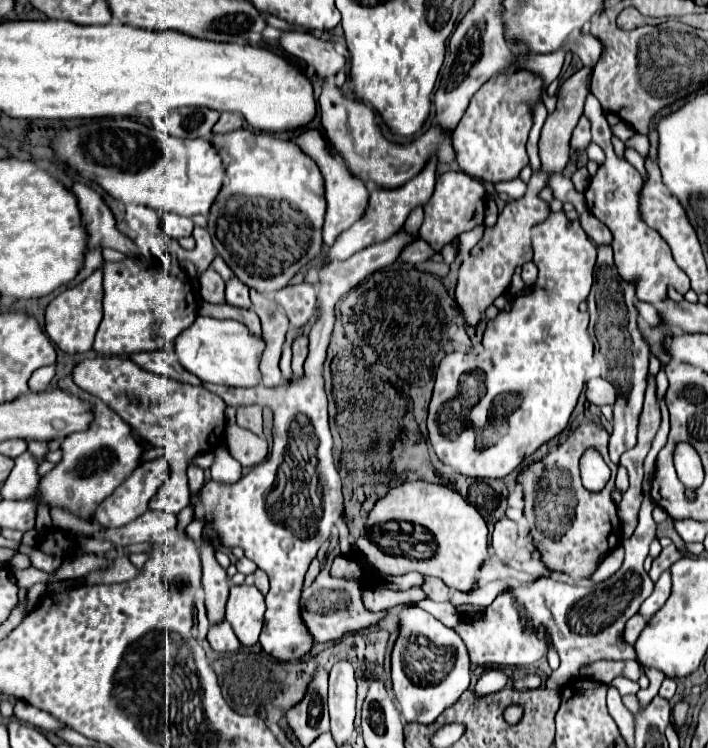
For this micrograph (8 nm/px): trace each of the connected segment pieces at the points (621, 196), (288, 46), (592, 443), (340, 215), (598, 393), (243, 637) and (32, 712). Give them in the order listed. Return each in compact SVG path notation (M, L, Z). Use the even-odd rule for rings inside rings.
M588 95L588 99L586 99L583 114L592 121L592 141L596 145L600 145L606 153L604 165L600 165L598 173L592 176L584 194L589 212L594 217L598 217L602 223L606 223L614 235L612 249L614 249L614 265L618 269L618 275L624 281L630 281L630 285L634 285L636 297L640 301L646 301L652 305L660 305L660 301L666 299L668 285L672 285L678 293L684 295L690 289L690 281L688 281L686 273L676 265L676 261L670 253L670 247L660 237L660 233L656 233L654 229L650 229L646 225L646 221L642 221L639 205L642 189L640 173L628 161L616 157L616 153L612 149L612 141L610 141L608 121L603 115L599 101L596 101L592 95Z
M284 31L280 45L288 55L314 67L320 77L332 77L338 69L344 67L344 57L334 51L334 45L328 39L314 37L312 33Z
M592 421L578 425L572 433L572 459L568 455L558 455L554 465L558 469L552 479L530 479L530 489L526 489L524 499L530 533L534 539L540 539L538 551L548 569L568 573L576 581L586 581L596 571L598 557L612 551L612 547L618 547L620 543L620 521L616 515L616 505L610 497L618 465L614 465L608 457L608 433ZM586 449L596 449L612 471L610 481L598 493L588 491L580 481L578 465Z
M304 129L298 137L294 137L294 143L310 157L314 159L314 163L320 167L320 173L324 177L324 191L326 191L326 221L322 227L322 241L324 245L332 245L334 239L346 231L352 223L356 223L362 215L364 209L368 205L368 189L364 187L362 179L354 177L348 169L346 163L338 157L338 153L334 153L334 149L330 149L330 143L326 141L326 137L322 135L322 131L318 129Z
M596 377L586 381L586 399L594 405L614 405L616 389L610 381Z
M232 585L226 605L226 621L232 625L242 647L258 643L264 625L264 611L264 595L256 587Z
M16 701L16 705L14 705L14 715L16 715L20 721L30 723L30 725L34 725L34 727L40 727L40 729L44 729L44 731L60 731L60 729L66 727L66 725L62 725L62 721L58 721L58 719L52 717L50 713L40 711L40 709L24 703L24 701Z

